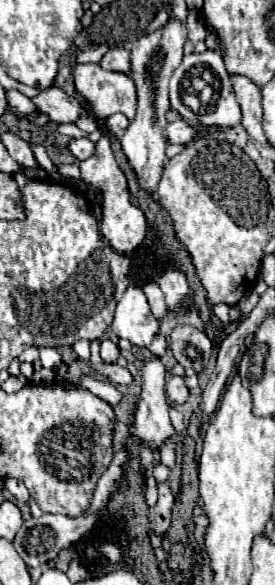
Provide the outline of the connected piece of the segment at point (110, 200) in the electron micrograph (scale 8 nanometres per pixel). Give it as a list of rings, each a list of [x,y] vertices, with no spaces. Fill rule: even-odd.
[[[101,136],[101,140],[95,144],[93,156],[83,160],[79,164],[79,168],[81,168],[83,180],[101,192],[101,198],[103,198],[101,234],[103,234],[103,238],[117,252],[131,252],[131,250],[135,250],[141,244],[141,240],[145,238],[145,234],[147,234],[147,220],[145,220],[145,214],[137,206],[131,206],[131,202],[129,202],[127,180],[125,180],[123,172],[119,170],[119,164],[117,164],[113,148],[111,148],[111,140],[107,136]]]

